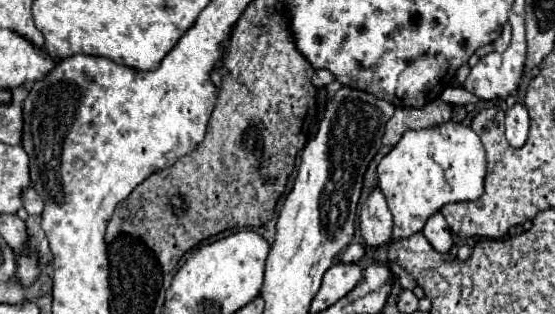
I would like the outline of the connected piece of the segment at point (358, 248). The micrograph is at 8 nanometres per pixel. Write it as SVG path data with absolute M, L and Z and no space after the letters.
M353 244L353 246L347 246L345 252L341 252L335 262L359 262L359 258L365 254L363 246L361 244Z

